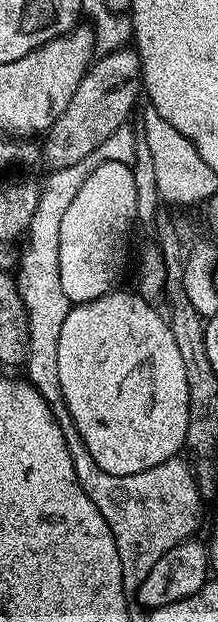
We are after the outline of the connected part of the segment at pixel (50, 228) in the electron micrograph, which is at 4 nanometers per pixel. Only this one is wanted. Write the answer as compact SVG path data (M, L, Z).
M83 161L72 167L51 169L44 178L42 196L30 221L30 243L27 244L26 251L20 254L20 261L16 266L16 281L27 310L26 328L29 333L24 378L34 385L40 396L44 396L48 408L52 408L52 414L56 416L68 440L68 452L72 452L76 476L84 492L88 492L92 504L100 508L100 516L104 516L112 532L116 552L120 552L124 588L128 592L137 592L144 584L148 572L152 572L152 568L160 560L160 556L197 535L194 533L202 522L202 494L198 491L193 468L182 456L169 458L164 460L164 464L156 464L156 468L148 468L132 476L112 476L104 472L96 464L96 460L92 460L76 428L76 420L69 418L64 391L60 389L60 367L56 357L60 349L60 328L72 305L60 282L60 222L64 212L71 207L85 178L91 174L91 163Z

